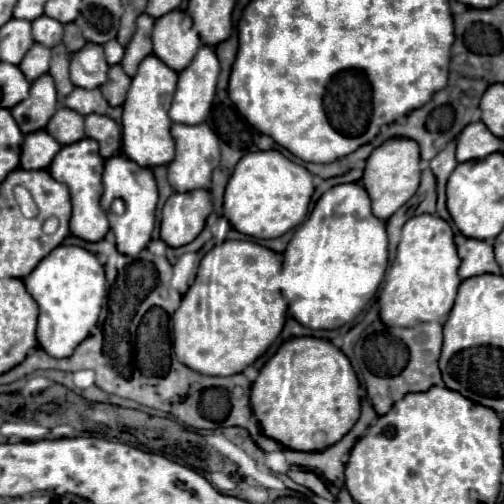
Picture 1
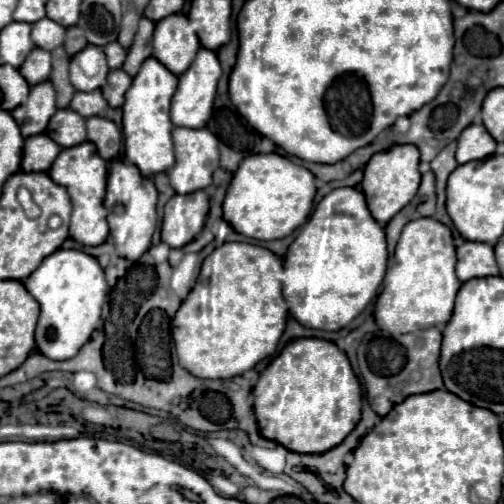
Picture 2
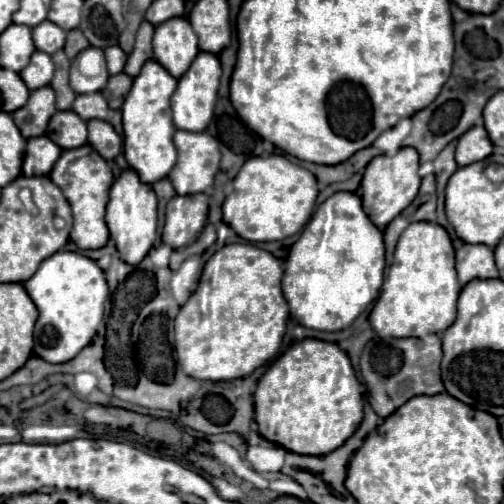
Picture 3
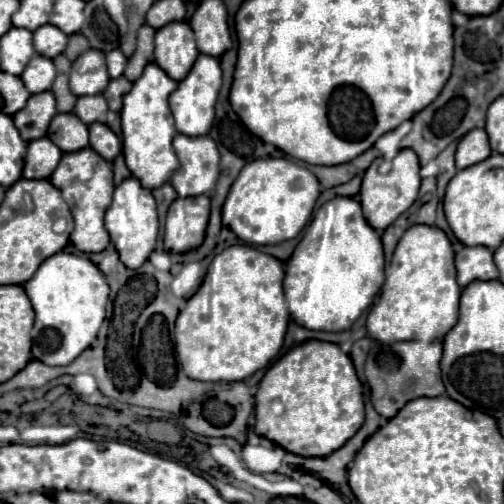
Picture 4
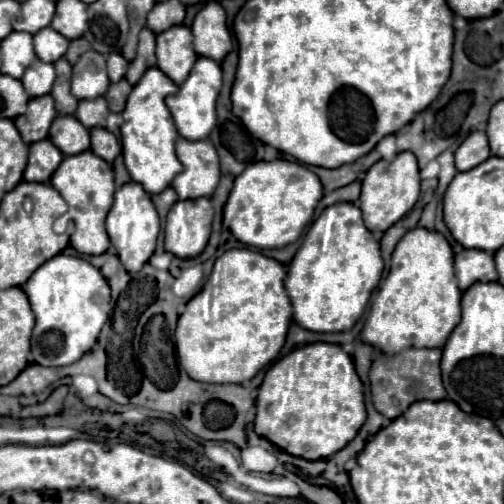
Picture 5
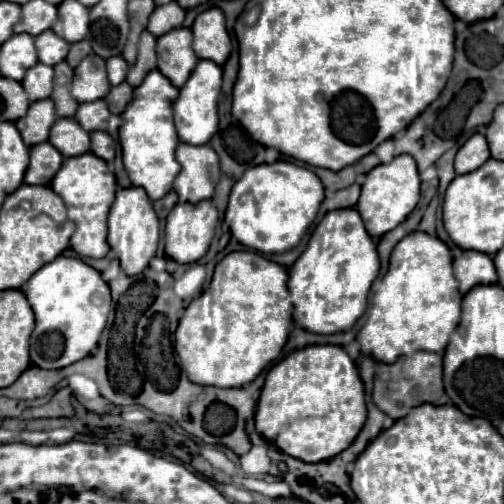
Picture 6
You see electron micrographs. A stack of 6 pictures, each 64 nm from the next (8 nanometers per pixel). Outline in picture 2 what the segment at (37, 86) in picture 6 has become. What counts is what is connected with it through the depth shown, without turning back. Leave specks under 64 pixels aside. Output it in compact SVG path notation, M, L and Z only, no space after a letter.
M34 48L28 56L28 60L20 68L20 74L30 84L30 88L40 82L46 82L50 78L50 72L52 72L50 52L44 52L42 48Z

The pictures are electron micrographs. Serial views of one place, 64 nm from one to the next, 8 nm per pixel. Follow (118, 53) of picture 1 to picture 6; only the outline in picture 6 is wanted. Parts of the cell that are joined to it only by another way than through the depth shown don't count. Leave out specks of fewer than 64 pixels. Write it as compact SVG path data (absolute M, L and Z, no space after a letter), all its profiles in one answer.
M114 56L112 60L106 62L106 72L108 72L108 80L110 80L110 84L116 86L116 84L124 82L126 72L128 72L128 64L124 62L124 58Z

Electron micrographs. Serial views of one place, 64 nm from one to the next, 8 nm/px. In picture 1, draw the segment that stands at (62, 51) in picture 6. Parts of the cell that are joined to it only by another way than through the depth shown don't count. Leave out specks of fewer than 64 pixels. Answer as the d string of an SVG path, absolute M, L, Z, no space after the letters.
M40 16L40 20L32 22L32 36L34 42L44 44L46 48L54 48L56 44L62 42L62 24L58 20L52 20L48 16Z

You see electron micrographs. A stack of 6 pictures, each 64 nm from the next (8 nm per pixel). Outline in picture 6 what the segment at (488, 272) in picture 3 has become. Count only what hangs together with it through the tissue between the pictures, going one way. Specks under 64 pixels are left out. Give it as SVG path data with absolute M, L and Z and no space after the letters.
M466 250L454 260L454 276L460 284L460 294L466 294L478 284L496 284L496 268L492 258L482 252Z

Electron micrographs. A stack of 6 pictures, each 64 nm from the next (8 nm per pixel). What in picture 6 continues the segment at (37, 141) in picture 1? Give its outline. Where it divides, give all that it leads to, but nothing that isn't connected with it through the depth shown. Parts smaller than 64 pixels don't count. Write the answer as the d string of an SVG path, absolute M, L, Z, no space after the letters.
M44 142L44 144L36 144L36 148L30 148L30 166L26 170L26 184L40 184L40 186L48 186L52 182L52 178L56 176L56 172L62 166L64 156L60 156L60 152L56 152L56 148L52 148L52 144Z

